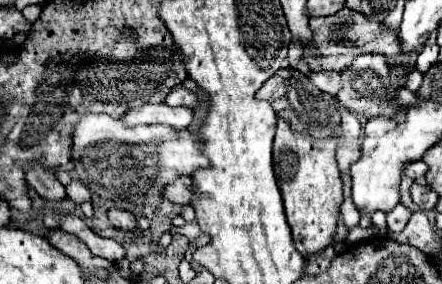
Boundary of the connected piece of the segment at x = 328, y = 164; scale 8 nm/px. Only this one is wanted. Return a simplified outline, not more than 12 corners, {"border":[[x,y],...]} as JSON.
{"border":[[277,121],[275,179],[303,257],[333,243],[337,135]]}

